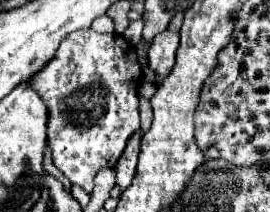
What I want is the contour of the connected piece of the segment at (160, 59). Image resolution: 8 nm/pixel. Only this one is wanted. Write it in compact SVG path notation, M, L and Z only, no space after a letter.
M161 32L153 38L153 46L149 50L149 68L155 72L155 84L161 84L175 64L175 52L179 48L179 34Z

